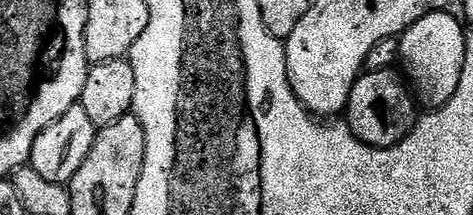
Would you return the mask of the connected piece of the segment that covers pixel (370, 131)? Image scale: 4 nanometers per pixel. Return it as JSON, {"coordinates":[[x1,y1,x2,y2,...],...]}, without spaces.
{"coordinates":[[395,69,361,73,352,86,346,107,346,125,352,135,367,146,397,146,412,132,418,121,417,103,406,85,405,79]]}

